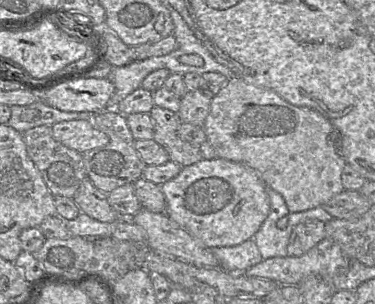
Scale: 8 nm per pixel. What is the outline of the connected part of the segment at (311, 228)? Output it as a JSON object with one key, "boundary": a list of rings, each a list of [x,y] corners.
{"boundary":[[[307,219],[294,227],[288,247],[287,255],[299,257],[308,252],[325,238],[325,223],[318,219]]]}

